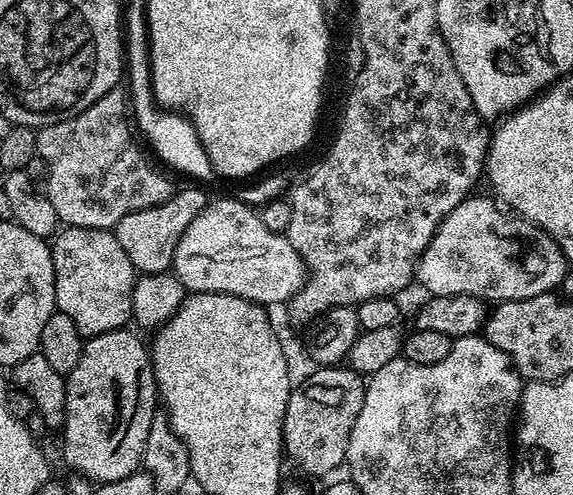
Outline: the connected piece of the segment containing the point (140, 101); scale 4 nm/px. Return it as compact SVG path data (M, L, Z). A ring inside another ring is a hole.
M135 57L135 76L129 79L129 101L133 106L133 121L138 132L147 136L149 144L155 148L155 153L167 165L188 173L191 177L212 176L211 160L190 121L178 111L168 111L160 107L155 94L151 92L151 75L149 61L139 61Z

